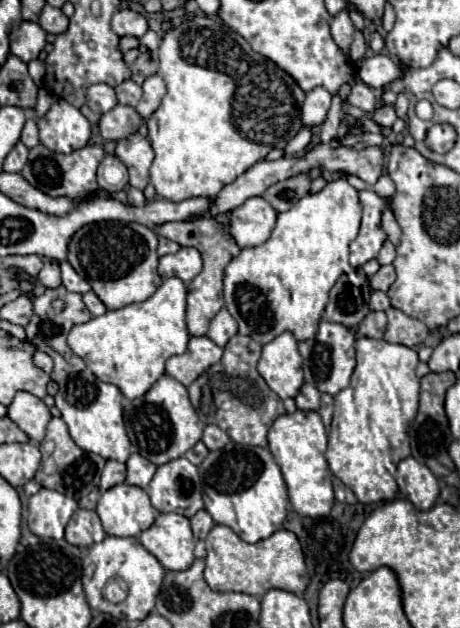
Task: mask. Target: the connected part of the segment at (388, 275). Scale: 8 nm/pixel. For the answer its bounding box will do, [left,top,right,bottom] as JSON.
[370,265,396,291]

